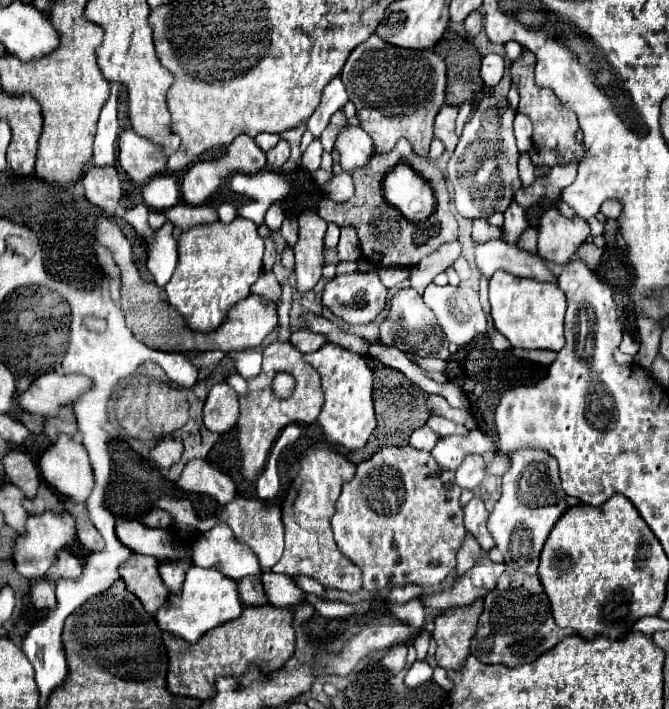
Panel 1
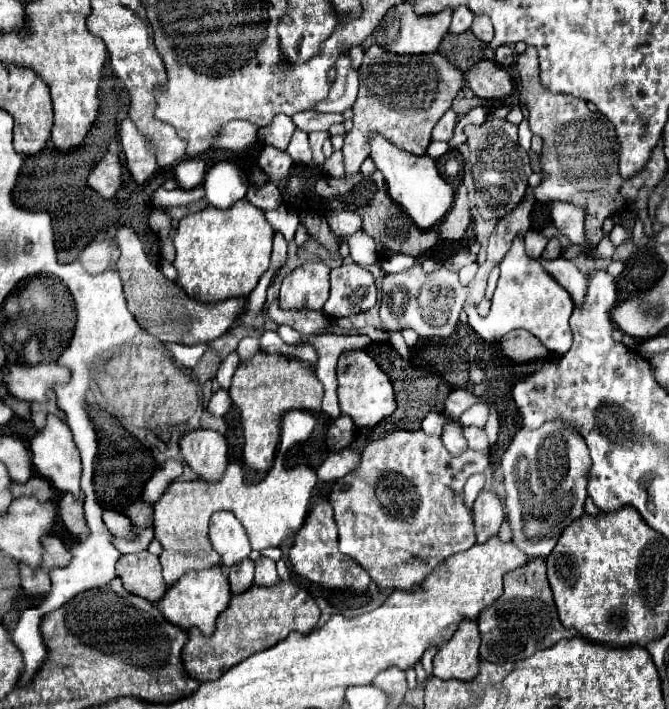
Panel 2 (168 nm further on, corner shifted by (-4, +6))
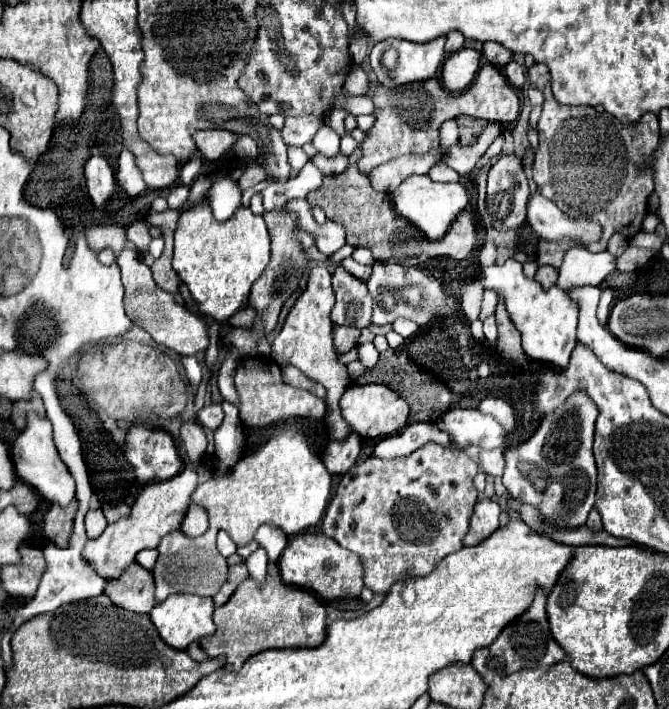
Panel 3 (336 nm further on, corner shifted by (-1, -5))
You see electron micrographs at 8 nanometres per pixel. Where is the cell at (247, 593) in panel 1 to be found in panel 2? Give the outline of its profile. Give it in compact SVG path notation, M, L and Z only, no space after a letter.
M245 558L245 560L241 560L241 564L233 564L233 568L229 568L227 578L229 578L231 594L241 594L253 584L253 570L255 570L255 564L249 558Z

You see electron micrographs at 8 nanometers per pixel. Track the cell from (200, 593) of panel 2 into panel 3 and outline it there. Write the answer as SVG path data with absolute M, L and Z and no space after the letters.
M170 595L166 601L158 603L150 611L150 619L154 627L158 629L164 643L168 643L174 649L186 649L192 641L198 641L202 637L210 637L216 631L216 625L212 621L214 613L214 601L212 597L200 597L200 595Z

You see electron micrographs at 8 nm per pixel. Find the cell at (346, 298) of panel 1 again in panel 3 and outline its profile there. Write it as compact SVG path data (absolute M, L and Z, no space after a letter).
M338 267L332 277L332 287L336 293L336 305L330 313L332 323L358 329L368 327L372 319L372 297L366 283Z

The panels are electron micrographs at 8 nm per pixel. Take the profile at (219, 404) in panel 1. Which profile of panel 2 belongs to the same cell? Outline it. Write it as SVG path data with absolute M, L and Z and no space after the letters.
M217 390L217 392L211 396L209 406L207 406L207 410L209 410L211 414L215 414L215 416L227 414L229 408L231 408L231 398L229 398L229 392L225 392L225 390Z

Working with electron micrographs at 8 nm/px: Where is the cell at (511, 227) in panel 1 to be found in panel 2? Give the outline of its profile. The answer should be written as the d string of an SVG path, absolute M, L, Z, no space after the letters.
M522 236L515 237L509 254L499 264L499 268L501 276L497 282L497 290L493 294L493 308L489 316L479 319L476 309L468 304L468 308L464 308L468 314L468 324L485 342L501 340L501 336L505 336L509 330L523 328L529 330L535 338L539 338L549 352L565 354L573 342L569 318L575 306L569 292L561 284L557 284L557 280L553 280L537 260L531 260L525 254Z

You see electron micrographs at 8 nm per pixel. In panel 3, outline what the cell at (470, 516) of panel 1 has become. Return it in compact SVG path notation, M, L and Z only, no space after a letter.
M492 499L476 501L470 519L470 531L464 539L464 545L474 547L482 543L482 539L488 539L498 529L498 517L500 517L500 505L496 501Z

